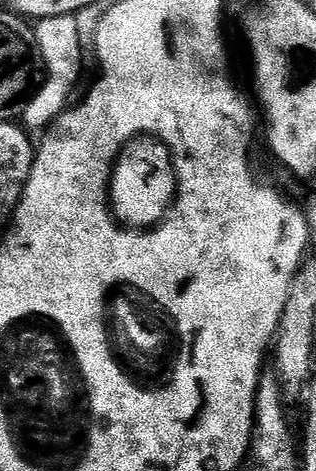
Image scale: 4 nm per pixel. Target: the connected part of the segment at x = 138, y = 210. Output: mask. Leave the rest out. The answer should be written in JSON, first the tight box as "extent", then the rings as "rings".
{"extent":[110,135,177,228],"rings":[[[142,135],[124,147],[110,177],[110,209],[126,227],[151,228],[165,216],[176,197],[177,176],[169,149],[153,135]]]}

